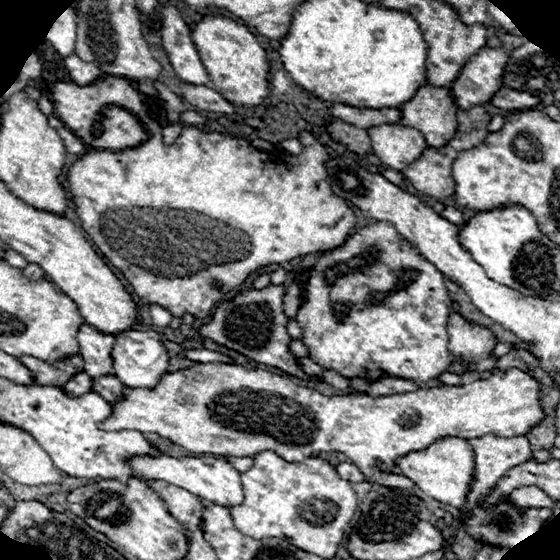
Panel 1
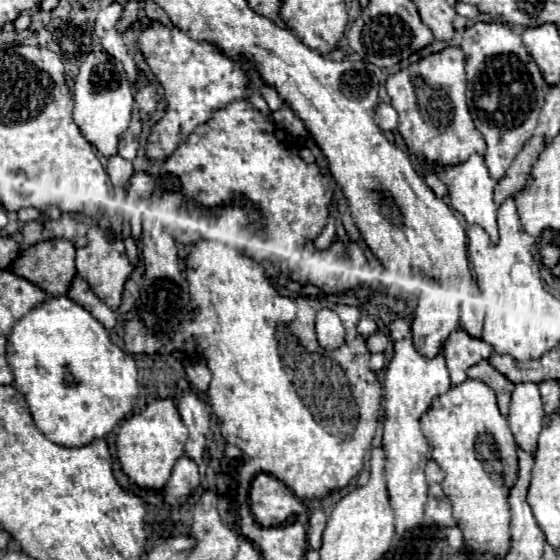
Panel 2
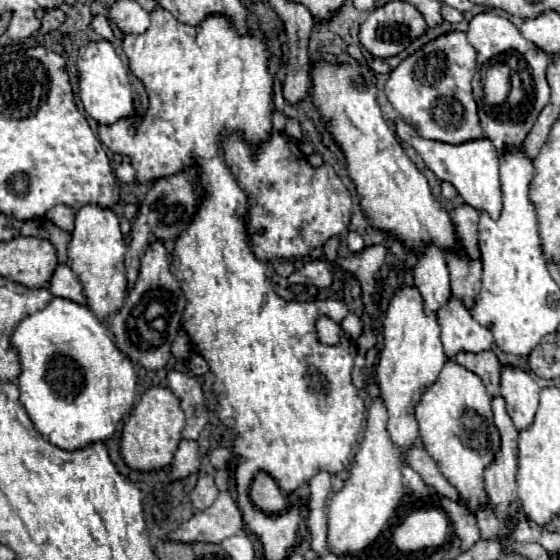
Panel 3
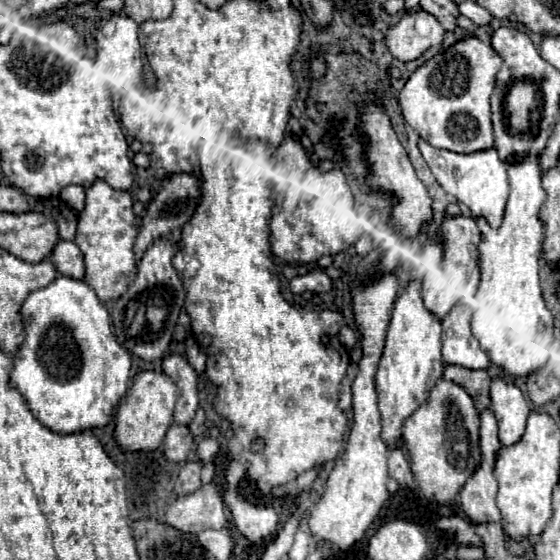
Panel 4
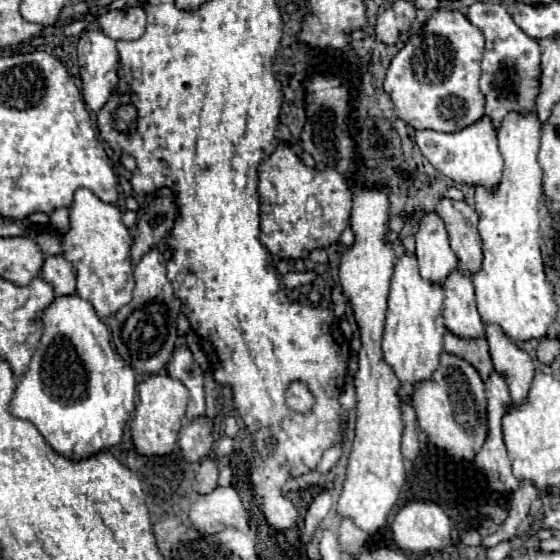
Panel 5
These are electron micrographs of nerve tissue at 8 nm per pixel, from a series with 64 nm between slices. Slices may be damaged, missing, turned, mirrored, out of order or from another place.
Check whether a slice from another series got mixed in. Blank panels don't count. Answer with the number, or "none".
none

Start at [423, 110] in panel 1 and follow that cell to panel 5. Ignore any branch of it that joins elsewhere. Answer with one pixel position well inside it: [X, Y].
[18, 260]

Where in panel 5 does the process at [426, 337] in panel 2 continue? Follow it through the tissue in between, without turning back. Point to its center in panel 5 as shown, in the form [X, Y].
[436, 261]

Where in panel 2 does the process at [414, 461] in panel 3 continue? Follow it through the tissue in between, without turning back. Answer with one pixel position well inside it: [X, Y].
[433, 474]

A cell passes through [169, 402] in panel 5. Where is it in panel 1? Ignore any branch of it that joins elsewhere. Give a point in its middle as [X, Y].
[237, 65]

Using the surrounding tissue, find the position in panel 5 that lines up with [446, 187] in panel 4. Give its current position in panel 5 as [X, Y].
[440, 172]

